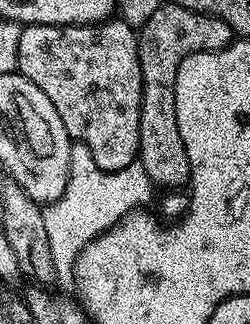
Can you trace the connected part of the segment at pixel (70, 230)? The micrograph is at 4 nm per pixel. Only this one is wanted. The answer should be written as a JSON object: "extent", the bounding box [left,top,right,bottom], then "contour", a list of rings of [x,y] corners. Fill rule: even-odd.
{"extent":[42,143,152,282],"contour":[[[77,143],[70,146],[70,170],[66,176],[66,186],[61,195],[49,202],[42,210],[44,228],[48,234],[48,251],[52,251],[52,263],[54,264],[54,277],[57,280],[69,282],[74,274],[74,260],[78,257],[79,250],[86,242],[99,233],[105,232],[111,225],[115,225],[120,218],[135,207],[145,206],[150,197],[152,186],[148,175],[147,166],[141,163],[130,165],[127,169],[121,169],[115,173],[106,173],[100,167],[96,167],[96,159],[92,159],[92,151],[88,151],[86,145]]]}

